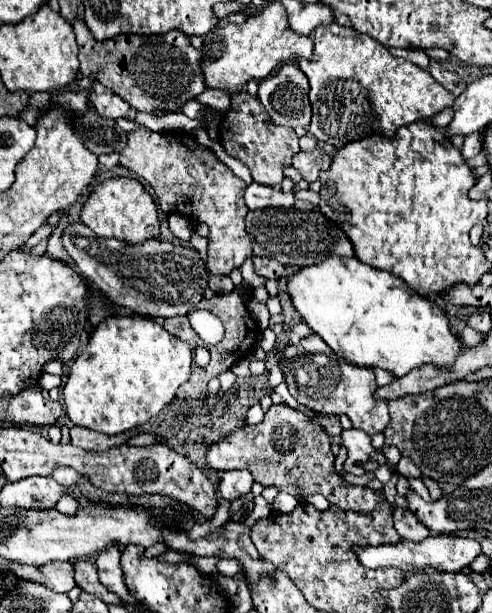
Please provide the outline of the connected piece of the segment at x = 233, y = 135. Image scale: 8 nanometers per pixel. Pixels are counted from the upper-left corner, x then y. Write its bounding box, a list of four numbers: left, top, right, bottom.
[219,91,299,185]

